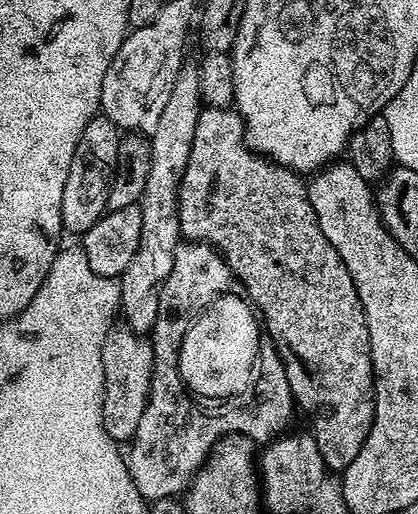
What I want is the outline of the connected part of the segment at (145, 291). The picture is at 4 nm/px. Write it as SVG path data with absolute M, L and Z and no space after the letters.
M197 66L189 67L182 67L175 86L171 86L171 98L167 98L167 106L163 106L163 118L159 118L159 126L155 126L155 130L149 136L151 170L147 173L147 184L143 186L143 194L139 201L143 214L143 230L139 233L139 250L135 250L135 258L131 258L127 270L123 270L123 274L119 278L121 286L120 315L123 320L125 316L124 323L128 328L138 334L152 333L159 314L161 287L167 274L171 274L171 266L175 262L175 250L183 240L177 213L177 191L181 185L181 175L187 166L187 158L191 158L191 142L195 140L195 122L199 122L199 114L203 107L201 69Z

